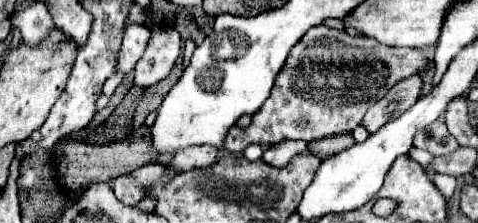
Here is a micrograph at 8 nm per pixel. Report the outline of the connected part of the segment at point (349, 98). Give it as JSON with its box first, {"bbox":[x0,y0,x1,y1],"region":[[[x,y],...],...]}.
{"bbox":[166,26,434,174],"region":[[[314,26],[290,50],[286,64],[276,76],[274,88],[262,108],[252,116],[248,128],[232,126],[222,148],[200,144],[180,150],[166,174],[212,166],[220,150],[242,154],[248,144],[278,144],[284,140],[322,140],[326,136],[348,134],[364,118],[366,110],[378,102],[396,82],[408,74],[432,68],[434,60],[414,48],[390,48],[366,36],[348,36],[344,30]]]}

